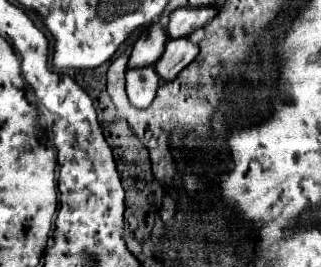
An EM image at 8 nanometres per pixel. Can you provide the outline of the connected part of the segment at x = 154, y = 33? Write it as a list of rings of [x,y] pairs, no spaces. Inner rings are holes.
[[[159,21],[151,23],[147,29],[143,29],[143,33],[133,43],[133,51],[131,51],[127,69],[153,65],[161,57],[161,51],[165,49],[165,43],[167,41],[165,41],[163,25]]]

